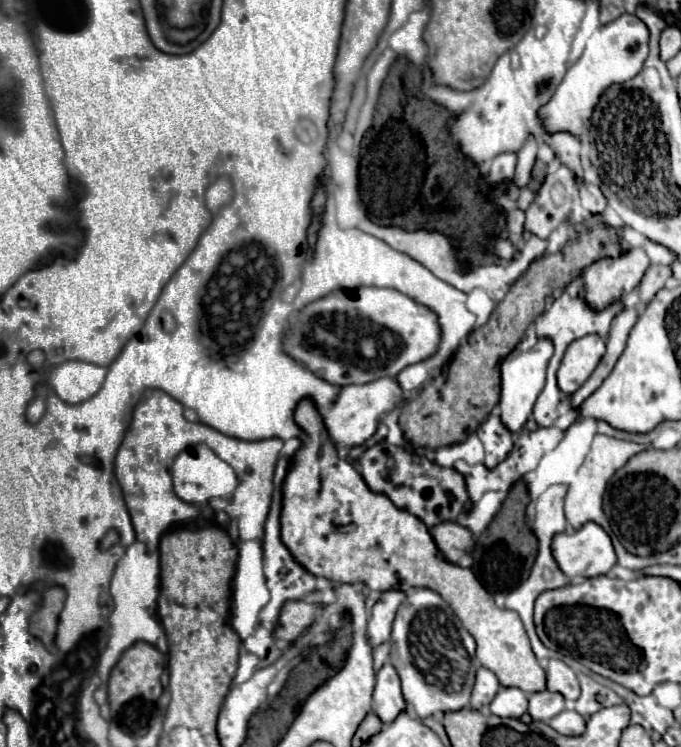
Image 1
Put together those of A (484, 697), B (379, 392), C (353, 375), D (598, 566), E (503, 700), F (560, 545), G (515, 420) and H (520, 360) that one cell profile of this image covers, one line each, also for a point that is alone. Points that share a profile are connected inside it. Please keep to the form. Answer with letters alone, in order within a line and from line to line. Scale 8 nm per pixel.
A
B
C
D F
E
G H

